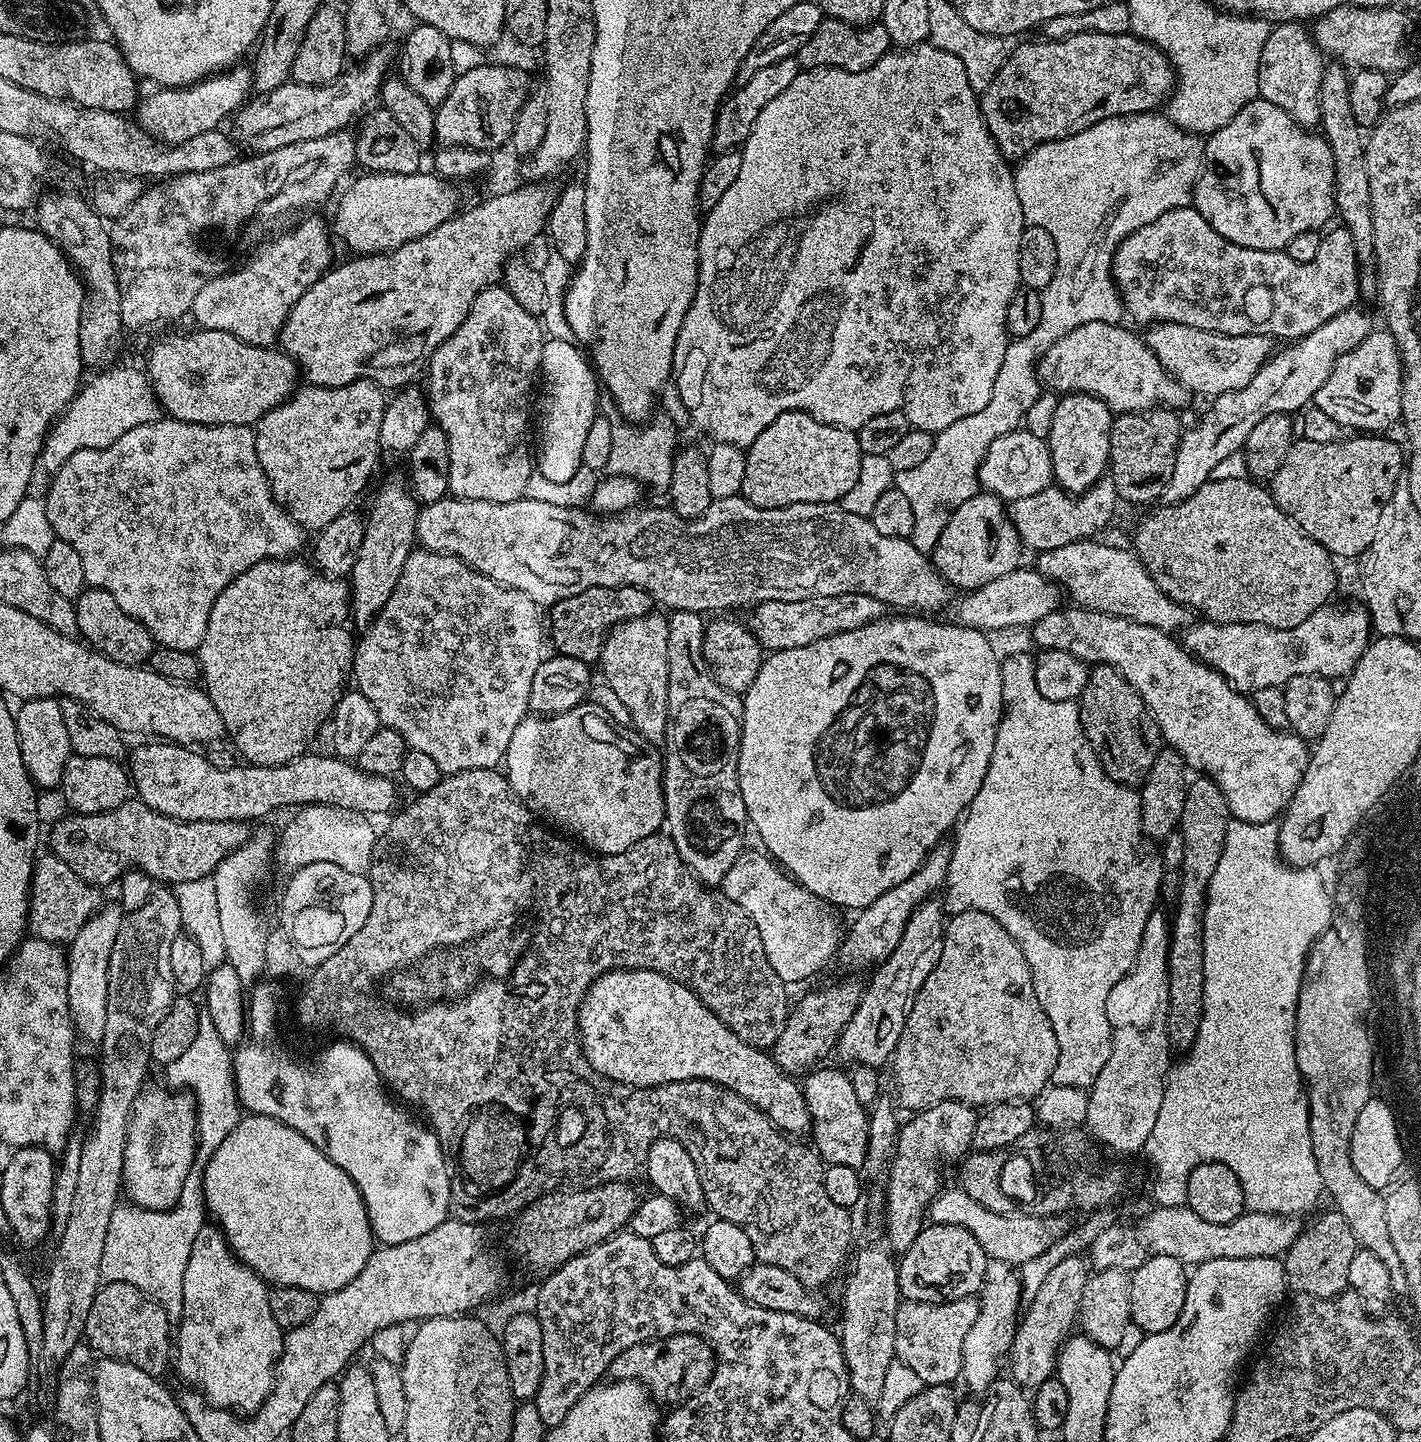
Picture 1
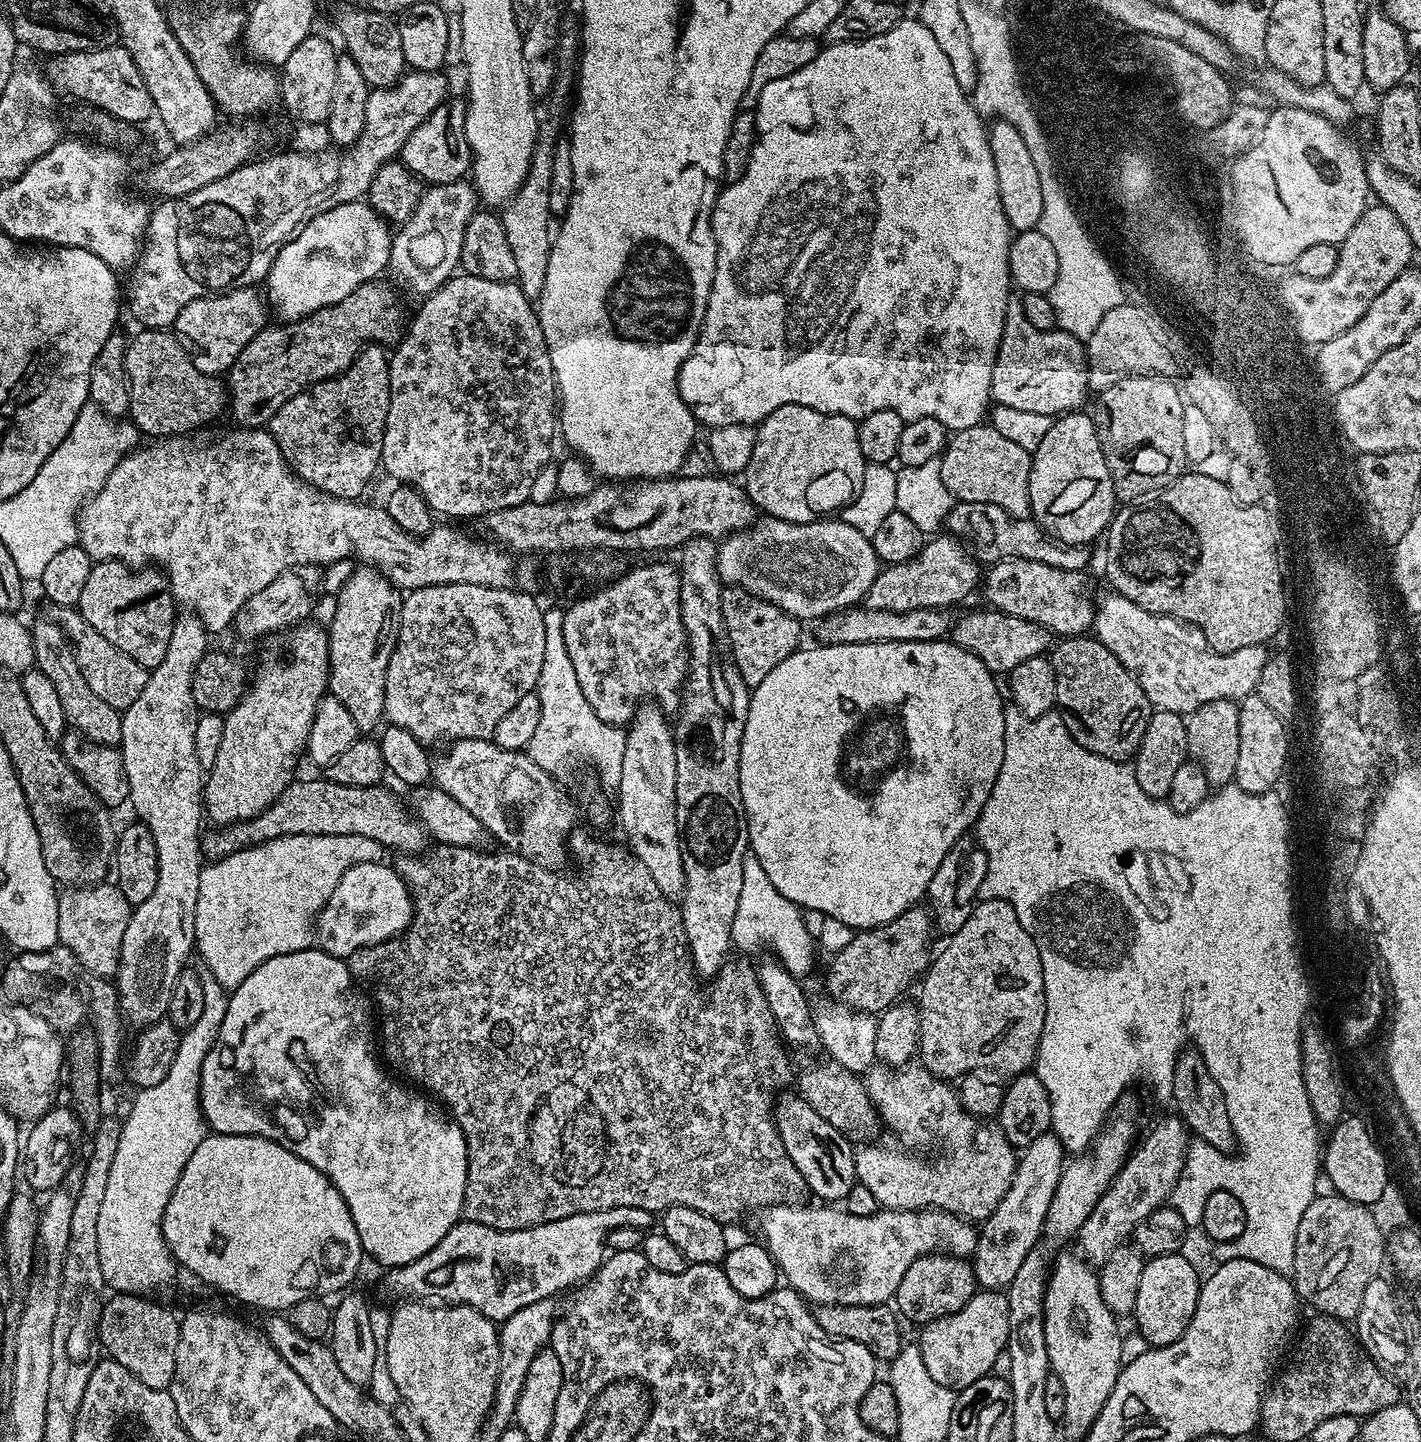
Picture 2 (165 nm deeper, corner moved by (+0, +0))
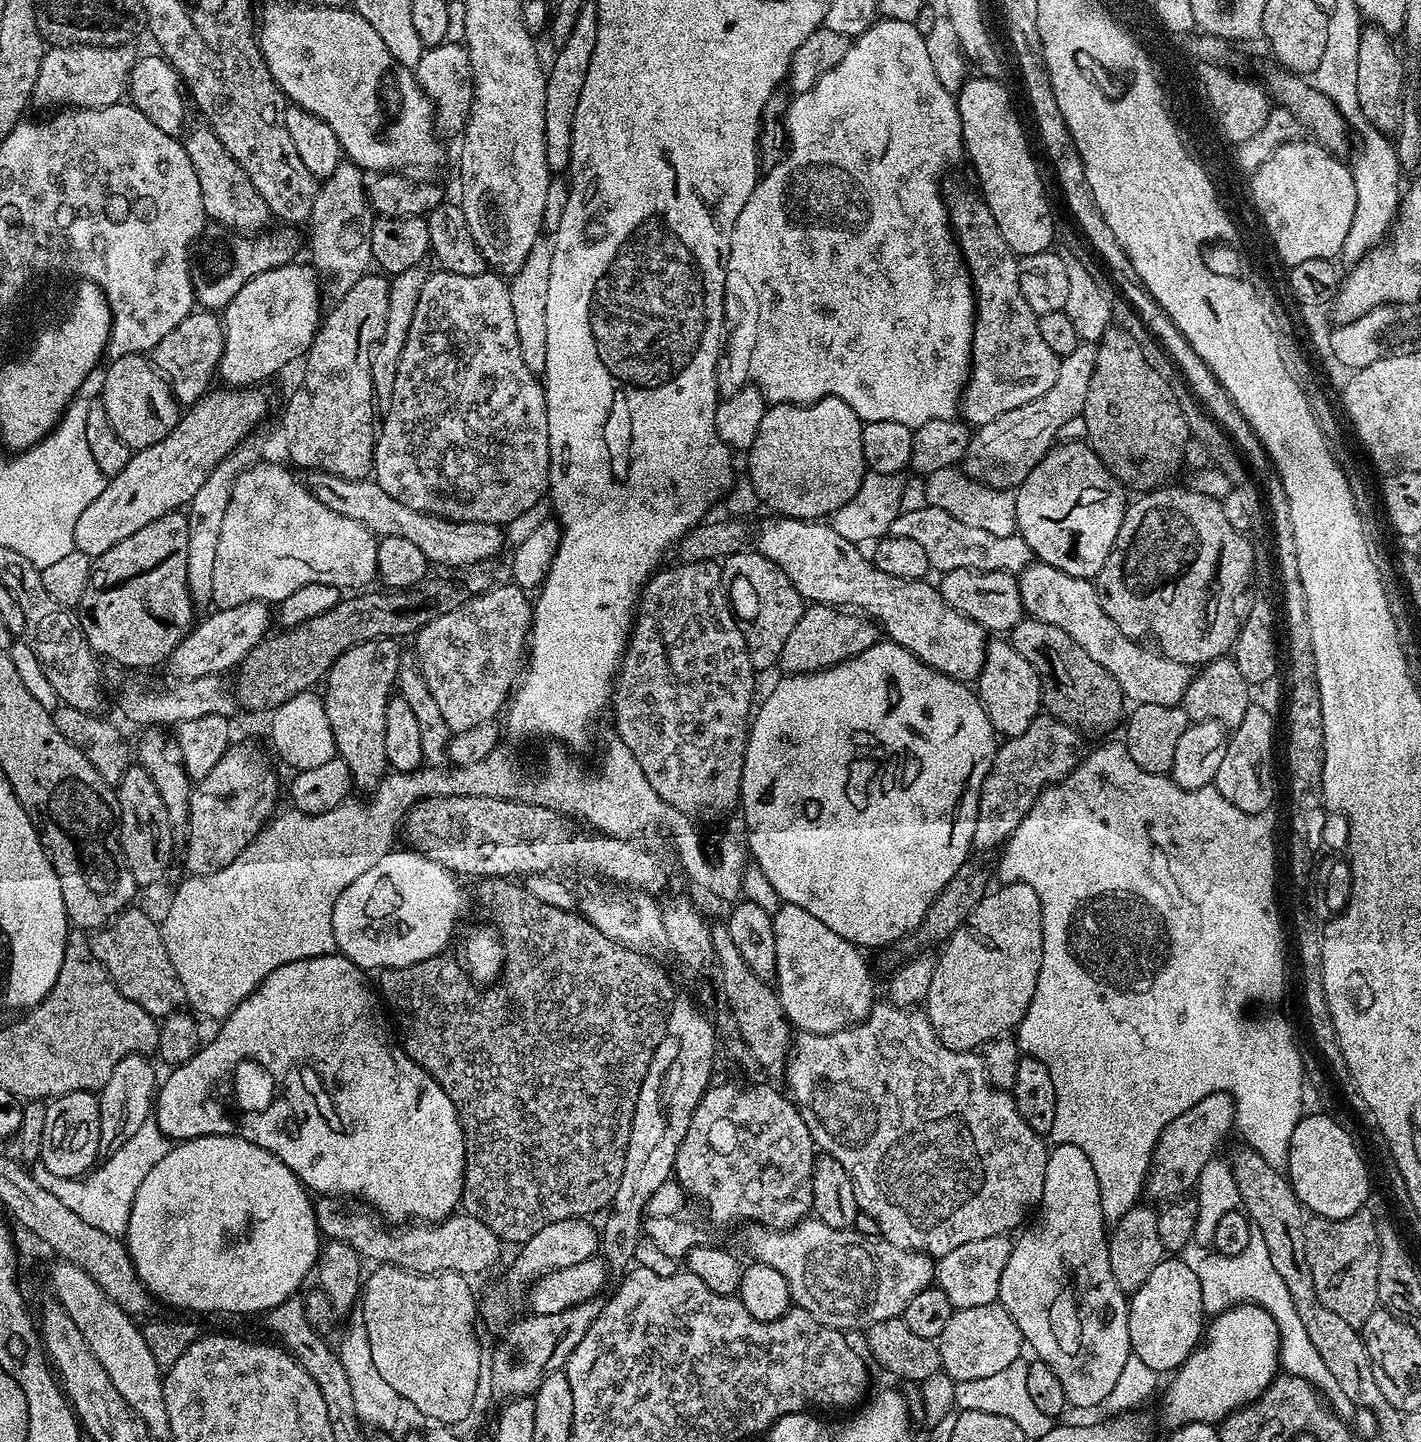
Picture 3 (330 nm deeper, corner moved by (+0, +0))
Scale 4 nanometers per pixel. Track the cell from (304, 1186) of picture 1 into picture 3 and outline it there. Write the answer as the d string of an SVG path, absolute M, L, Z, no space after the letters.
M199 1136L193 1140L181 1140L173 1143L168 1149L166 1158L142 1178L142 1186L138 1186L138 1194L134 1196L126 1243L134 1270L145 1288L157 1301L169 1304L172 1308L181 1308L184 1312L261 1312L267 1314L272 1308L295 1297L305 1287L304 1279L313 1275L316 1260L320 1257L322 1237L320 1227L316 1225L316 1210L313 1197L304 1183L298 1179L274 1154L262 1150L262 1146L254 1146L241 1136Z

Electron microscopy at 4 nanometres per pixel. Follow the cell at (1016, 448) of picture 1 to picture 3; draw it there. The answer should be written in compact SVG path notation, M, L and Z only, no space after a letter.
M956 466L927 473L924 480L924 489L931 507L944 510L946 514L950 514L966 526L972 526L974 530L986 530L986 534L994 534L998 538L1017 535L1016 498L1011 491L1002 488L989 488L987 484L982 484L979 480L973 480L971 476L965 476L963 471Z

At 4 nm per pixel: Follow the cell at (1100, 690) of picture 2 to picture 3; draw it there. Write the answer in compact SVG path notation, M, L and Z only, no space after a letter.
M1025 618L1012 629L1010 643L1014 650L1018 650L1018 654L1022 654L1022 658L1026 658L1026 662L1030 662L1030 666L1034 666L1040 679L1040 703L1047 715L1081 734L1108 732L1119 724L1121 727L1126 716L1123 690L1106 670L1102 670L1102 666L1098 666L1098 662L1094 662L1094 658L1090 658L1090 654L1086 654L1086 650L1079 648L1066 633L1058 630L1058 626L1050 626L1041 620Z

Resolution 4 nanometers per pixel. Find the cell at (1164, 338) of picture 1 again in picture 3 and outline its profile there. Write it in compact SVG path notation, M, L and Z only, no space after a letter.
M1081 342L1074 351L1066 354L1060 361L1058 378L1054 378L1054 386L1046 390L1046 394L1038 394L1030 402L1022 406L1014 406L1014 410L1006 410L994 418L994 422L986 422L979 425L978 430L973 431L972 440L968 443L968 449L962 461L962 471L965 476L971 476L973 480L979 480L987 484L989 488L1002 488L1015 490L1020 483L1038 466L1038 462L1057 443L1060 428L1070 418L1081 415L1086 402L1086 390L1090 390L1090 378L1094 374L1096 365L1096 344L1092 342Z

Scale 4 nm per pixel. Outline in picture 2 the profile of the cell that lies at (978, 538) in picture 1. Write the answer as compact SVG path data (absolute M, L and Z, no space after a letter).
M951 534L937 535L929 539L923 550L914 554L914 558L881 567L874 586L868 591L867 607L891 612L923 608L951 609L951 604L960 604L975 588L977 591L982 580L982 568L980 572L979 566L977 557L957 537Z

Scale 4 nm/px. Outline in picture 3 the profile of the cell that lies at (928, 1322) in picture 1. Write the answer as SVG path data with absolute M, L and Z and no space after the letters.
M999 1302L986 1306L955 1309L950 1322L946 1322L946 1330L942 1330L938 1343L942 1371L950 1379L962 1382L970 1382L970 1378L986 1378L995 1372L1006 1370L1006 1366L1010 1366L1010 1362L1021 1359L1023 1352L1020 1351L1025 1351L1026 1348L1024 1336L1018 1330L1018 1322L1014 1322L1014 1318Z

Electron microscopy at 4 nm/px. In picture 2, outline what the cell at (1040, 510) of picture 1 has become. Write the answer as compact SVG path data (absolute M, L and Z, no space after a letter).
M953 503L946 521L946 528L951 535L967 541L971 551L981 561L1029 560L1030 562L1046 562L1046 566L1058 566L1058 570L1084 572L1087 564L1092 560L1091 547L1083 544L1060 544L1057 540L1045 536L1035 520L1031 518L1019 520L1006 514L1002 506L993 504Z

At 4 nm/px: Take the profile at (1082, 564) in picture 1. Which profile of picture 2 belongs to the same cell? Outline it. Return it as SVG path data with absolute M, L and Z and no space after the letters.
M998 560L989 568L982 580L982 592L984 588L984 596L995 611L1038 622L1060 638L1078 636L1093 627L1096 610L1093 597L1088 597L1084 572L1058 570L1058 566L1029 560Z

